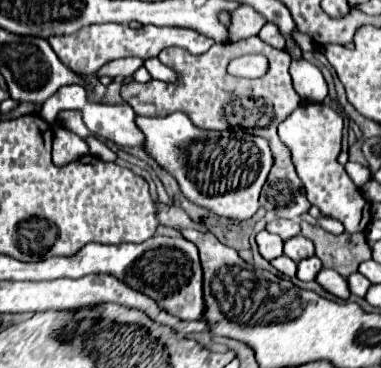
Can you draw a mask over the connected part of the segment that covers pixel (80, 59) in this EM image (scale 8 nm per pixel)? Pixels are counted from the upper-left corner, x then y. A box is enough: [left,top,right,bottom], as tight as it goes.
[48,24,214,74]

